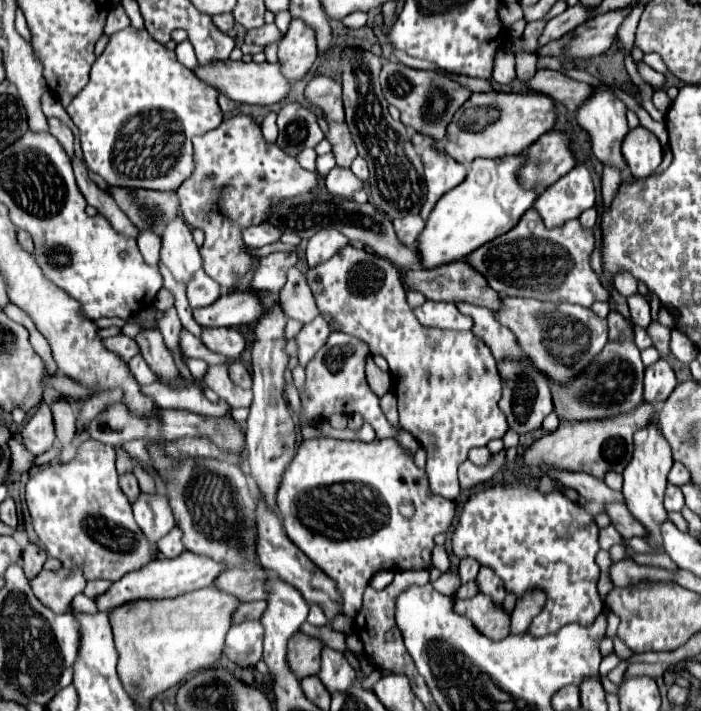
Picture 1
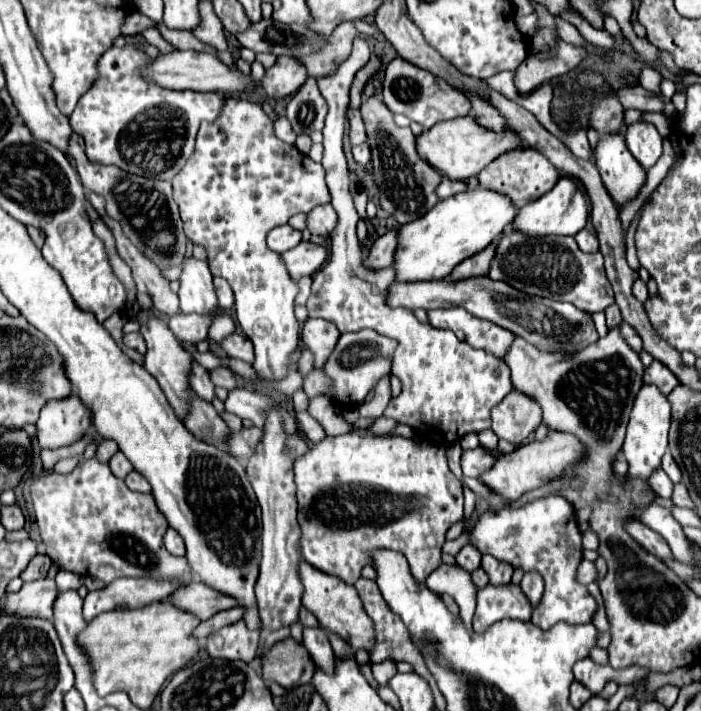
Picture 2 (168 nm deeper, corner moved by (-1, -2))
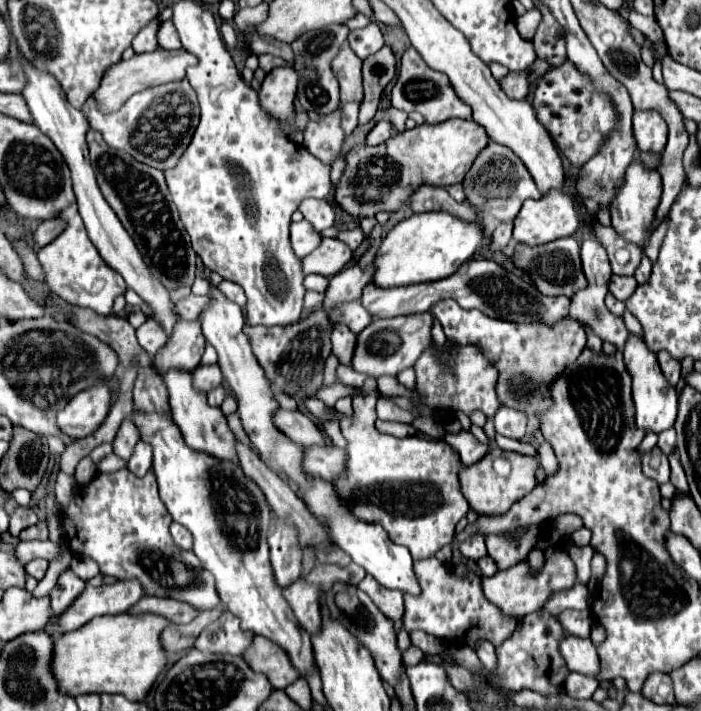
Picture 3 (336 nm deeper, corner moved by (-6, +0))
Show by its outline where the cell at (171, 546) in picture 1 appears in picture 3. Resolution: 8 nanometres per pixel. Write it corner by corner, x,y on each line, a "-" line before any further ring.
172,523
170,527
170,533
174,537
174,543
180,547
180,549
192,549
192,535
186,527
182,527
180,523

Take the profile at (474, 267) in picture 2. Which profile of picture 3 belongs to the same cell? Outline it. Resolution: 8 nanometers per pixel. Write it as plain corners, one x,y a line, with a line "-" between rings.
500,223
500,225
494,229
492,239
494,239
494,243
490,245
490,249
494,249
494,251
498,251
498,249
504,247
506,243
510,243
510,239
512,239
512,223

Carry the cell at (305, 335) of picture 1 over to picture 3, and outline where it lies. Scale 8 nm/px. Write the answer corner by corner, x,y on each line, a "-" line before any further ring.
334,325
332,331
332,353
340,359
342,365
352,365
352,355
356,349
356,333
346,325

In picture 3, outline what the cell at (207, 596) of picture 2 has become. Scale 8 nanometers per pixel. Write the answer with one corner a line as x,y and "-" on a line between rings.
148,595
142,597
134,607
130,607
128,613
130,615
142,615
142,613
166,615
166,619
170,619
170,623
176,623
176,625
190,623
198,615
198,611
174,599
160,599
160,597
148,597

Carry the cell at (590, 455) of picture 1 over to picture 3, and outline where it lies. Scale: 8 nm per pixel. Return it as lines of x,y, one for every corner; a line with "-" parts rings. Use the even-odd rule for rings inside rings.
492,447
478,463
464,467
458,471
460,491
466,497
468,505
478,515
502,515
506,513
516,501
520,501
524,495
528,495
536,487
536,475
540,471
540,463
534,457
502,451
500,447
-
502,461
506,463
506,469
500,469

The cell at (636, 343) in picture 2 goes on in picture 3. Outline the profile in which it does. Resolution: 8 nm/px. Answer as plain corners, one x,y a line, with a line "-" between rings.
592,237
588,241
582,243
582,249
580,249
580,259
582,259
582,271
586,275
586,289
582,291
576,291
574,297
570,299
570,317
578,323
582,323
584,327
588,327
594,335
598,335
602,341
608,341
612,345
616,345
618,349
624,347
624,341
628,337
628,329
622,321
622,317
618,315
612,315
608,311
608,307
604,305
604,297
608,293
608,283
610,283
610,277
612,277
612,269
610,269
610,263
608,263
608,255
604,251
604,247

